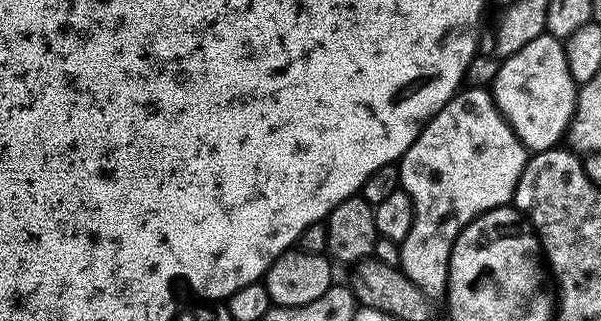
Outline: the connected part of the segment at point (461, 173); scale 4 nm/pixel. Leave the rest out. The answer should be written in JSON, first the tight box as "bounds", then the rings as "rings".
{"bounds":[399,87,528,300],"rings":[[[467,87],[452,100],[452,110],[435,114],[420,131],[418,138],[399,159],[399,185],[408,192],[415,207],[412,228],[399,245],[399,267],[430,300],[447,293],[450,280],[451,248],[463,227],[481,213],[513,201],[515,188],[528,161],[528,151],[506,119],[498,111],[493,95],[485,87]]]}

